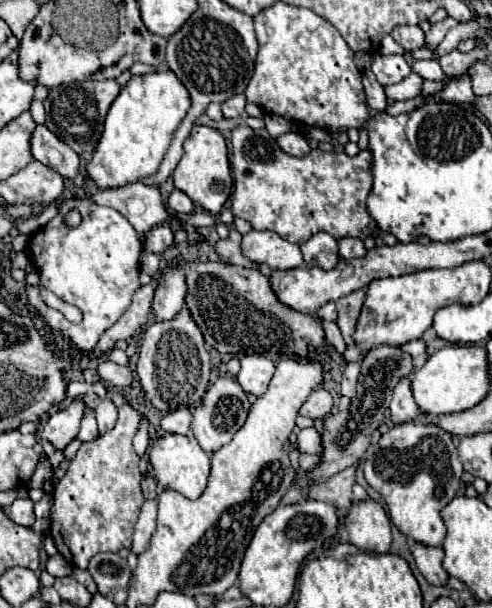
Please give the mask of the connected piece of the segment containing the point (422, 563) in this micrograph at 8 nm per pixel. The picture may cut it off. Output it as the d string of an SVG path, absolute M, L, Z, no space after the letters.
M411 542L411 554L417 562L419 572L427 578L427 582L435 586L445 586L449 574L443 570L443 548L439 546L425 546L421 542Z

